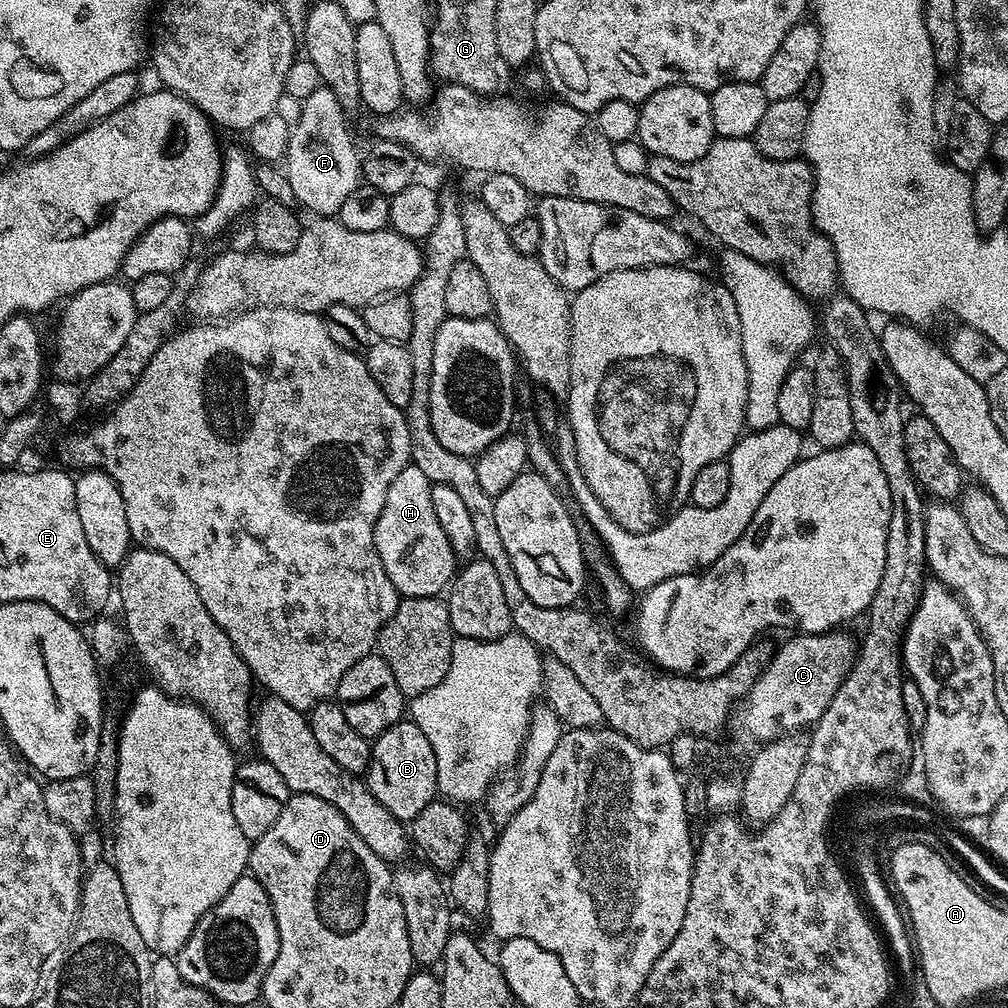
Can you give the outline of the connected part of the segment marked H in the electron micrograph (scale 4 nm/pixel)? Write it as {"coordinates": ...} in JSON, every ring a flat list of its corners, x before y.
{"coordinates":[[409,462,402,474,390,482,382,514,378,514,378,522,374,526,374,546,378,550,378,558,382,558,382,566,390,582,394,582,397,593,404,598,440,596,451,585,458,571,450,538,446,538,434,514,434,501,430,499,432,486,426,474]]}

